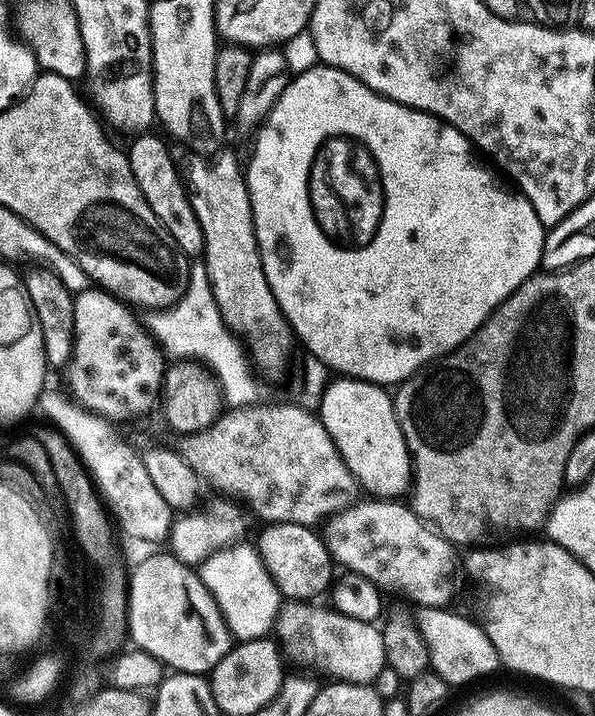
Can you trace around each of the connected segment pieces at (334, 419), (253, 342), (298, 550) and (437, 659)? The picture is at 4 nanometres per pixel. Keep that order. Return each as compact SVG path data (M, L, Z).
M333 379L322 394L318 415L342 462L369 497L400 498L411 489L412 453L406 446L402 426L398 426L396 406L387 387L368 380Z
M227 150L221 151L213 160L216 160L213 164L196 164L186 172L188 197L194 206L194 214L198 214L198 226L202 226L204 239L202 263L208 272L208 280L212 283L214 302L222 314L224 325L233 336L242 341L255 371L276 380L288 368L288 359L292 356L292 344L294 345L294 333L274 298L274 290L270 290L270 282L266 282L266 270L262 270L248 181L242 171L241 161L239 164L235 154Z
M268 524L254 540L262 562L285 601L312 602L329 591L334 579L334 561L321 533L306 524Z
M420 608L417 616L414 616L414 623L428 647L428 663L431 671L436 672L450 686L456 686L456 684L468 684L471 680L480 680L483 676L490 675L495 668L501 667L501 662L498 658L498 650L494 650L494 642L490 642L483 627L477 621L475 624L474 621L467 620L466 617L452 611L448 608Z

